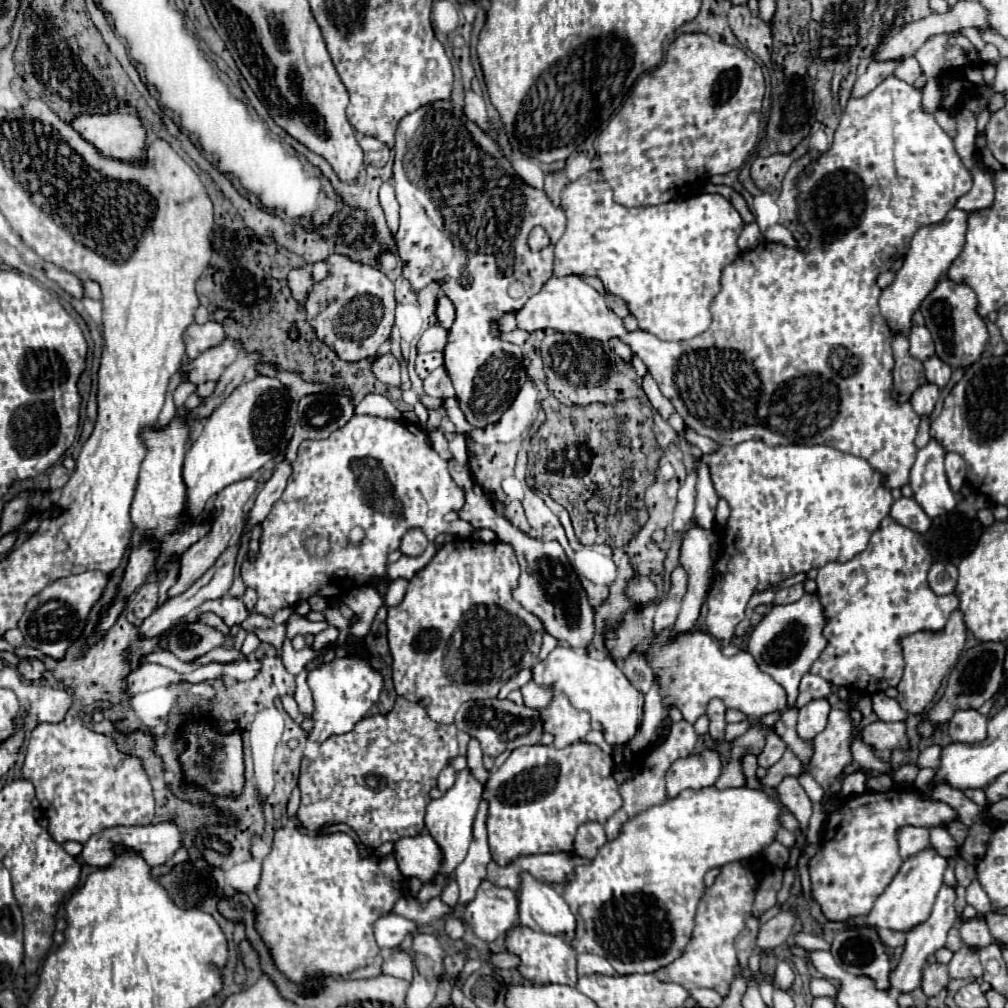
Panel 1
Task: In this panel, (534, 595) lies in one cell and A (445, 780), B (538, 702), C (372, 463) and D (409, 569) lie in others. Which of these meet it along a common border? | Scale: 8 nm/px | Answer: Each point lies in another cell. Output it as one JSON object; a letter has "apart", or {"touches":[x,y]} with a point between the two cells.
{"A":"apart","B":"apart","C":{"touches":[464,499]},"D":"apart"}

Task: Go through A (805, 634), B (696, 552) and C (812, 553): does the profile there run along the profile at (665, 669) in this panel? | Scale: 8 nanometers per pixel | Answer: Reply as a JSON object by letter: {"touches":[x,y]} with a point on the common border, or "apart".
{"A":{"touches":[769,675]},"B":{"touches":[678,635]},"C":{"touches":[712,636]}}

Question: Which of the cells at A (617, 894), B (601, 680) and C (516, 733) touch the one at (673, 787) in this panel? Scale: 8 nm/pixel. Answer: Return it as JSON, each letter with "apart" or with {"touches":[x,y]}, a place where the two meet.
{"A":{"touches":[691,788]},"B":"apart","C":"apart"}

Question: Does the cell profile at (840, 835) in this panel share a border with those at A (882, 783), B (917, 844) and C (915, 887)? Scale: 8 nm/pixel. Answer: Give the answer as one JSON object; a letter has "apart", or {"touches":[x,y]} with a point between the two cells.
{"A":{"touches":[881,791]},"B":{"touches":[897,837]},"C":{"touches":[878,896]}}

